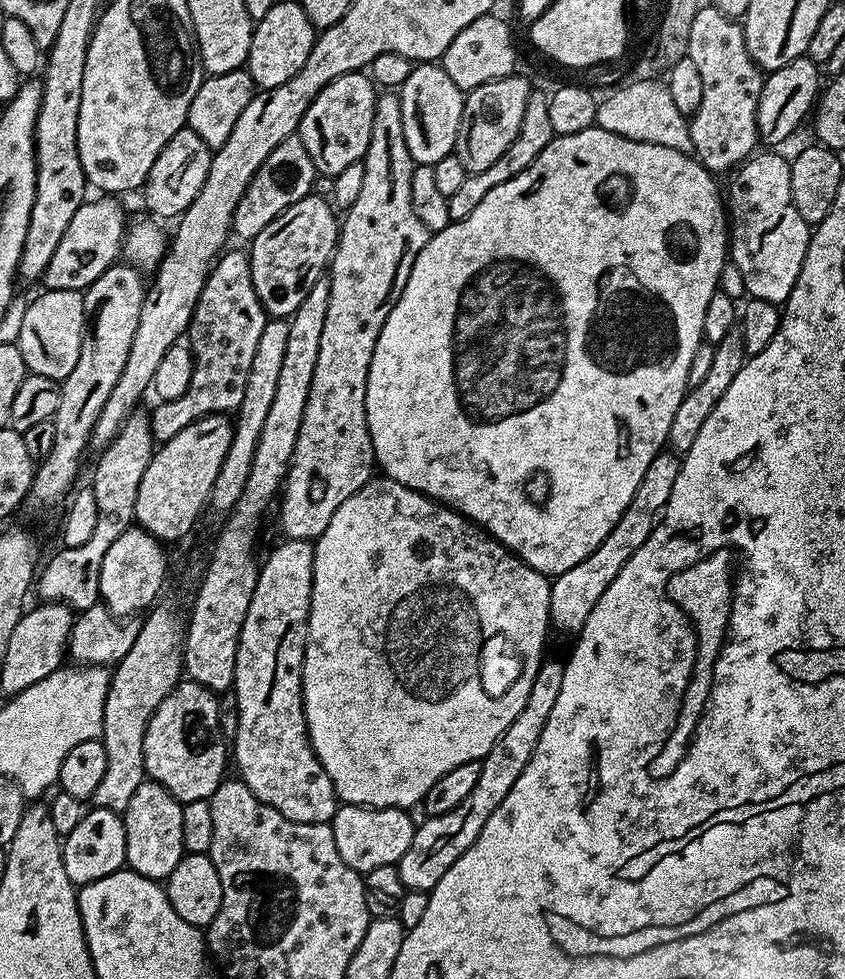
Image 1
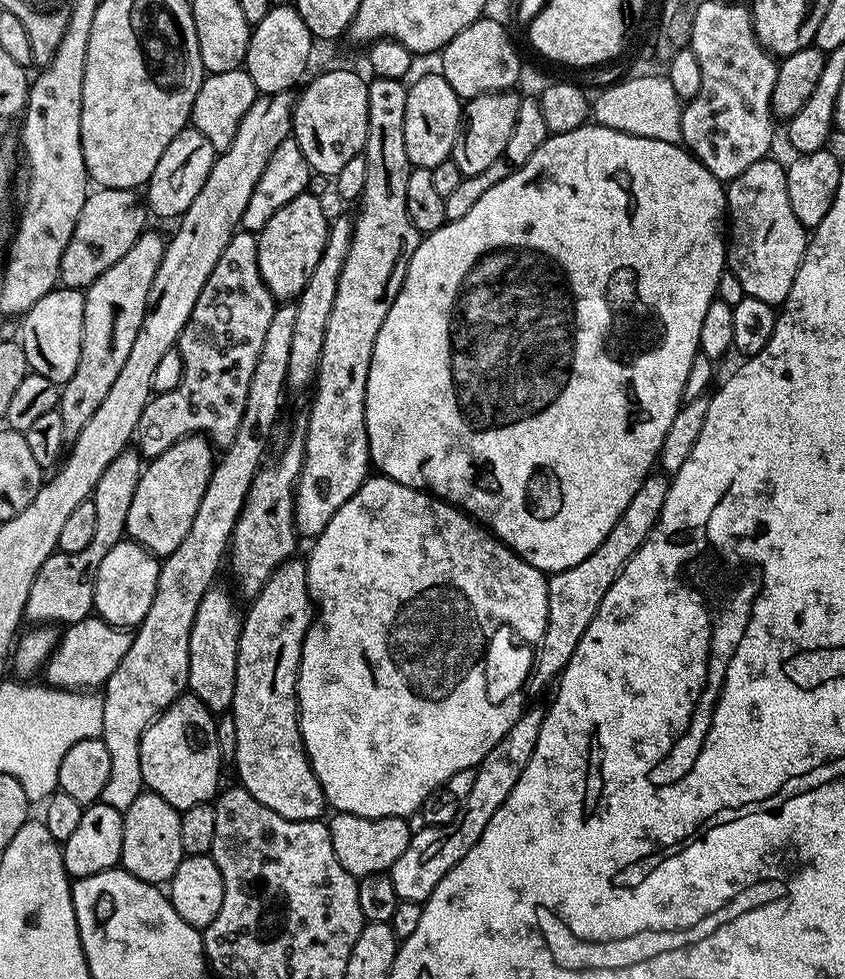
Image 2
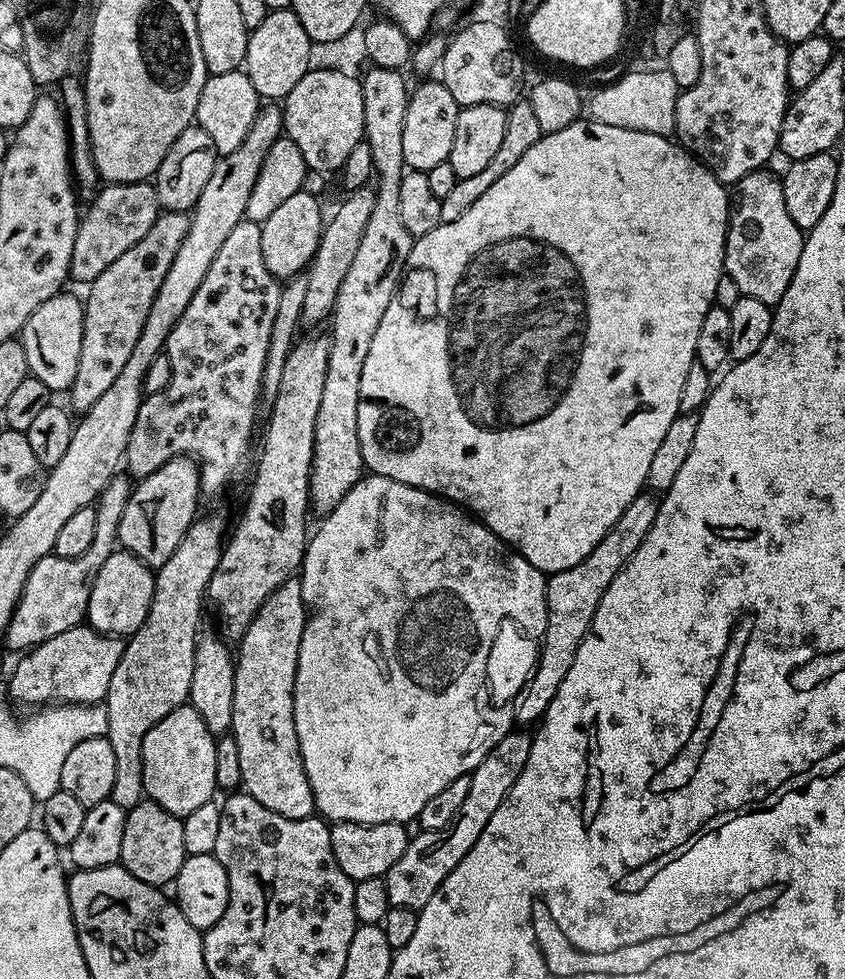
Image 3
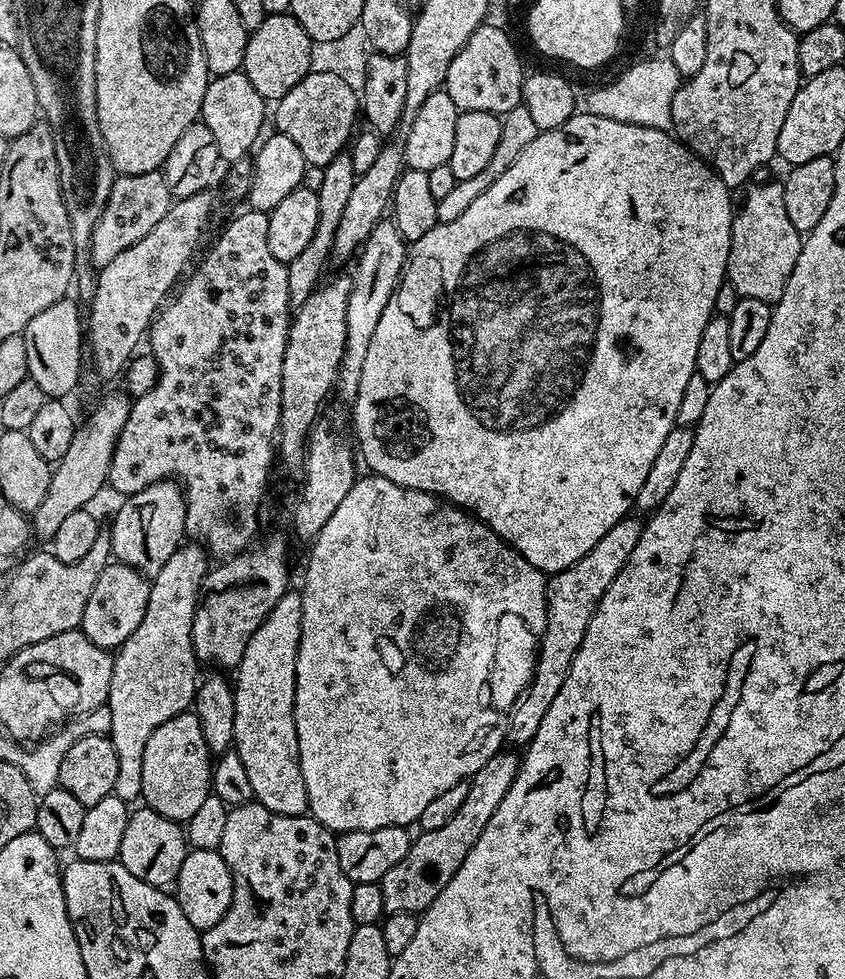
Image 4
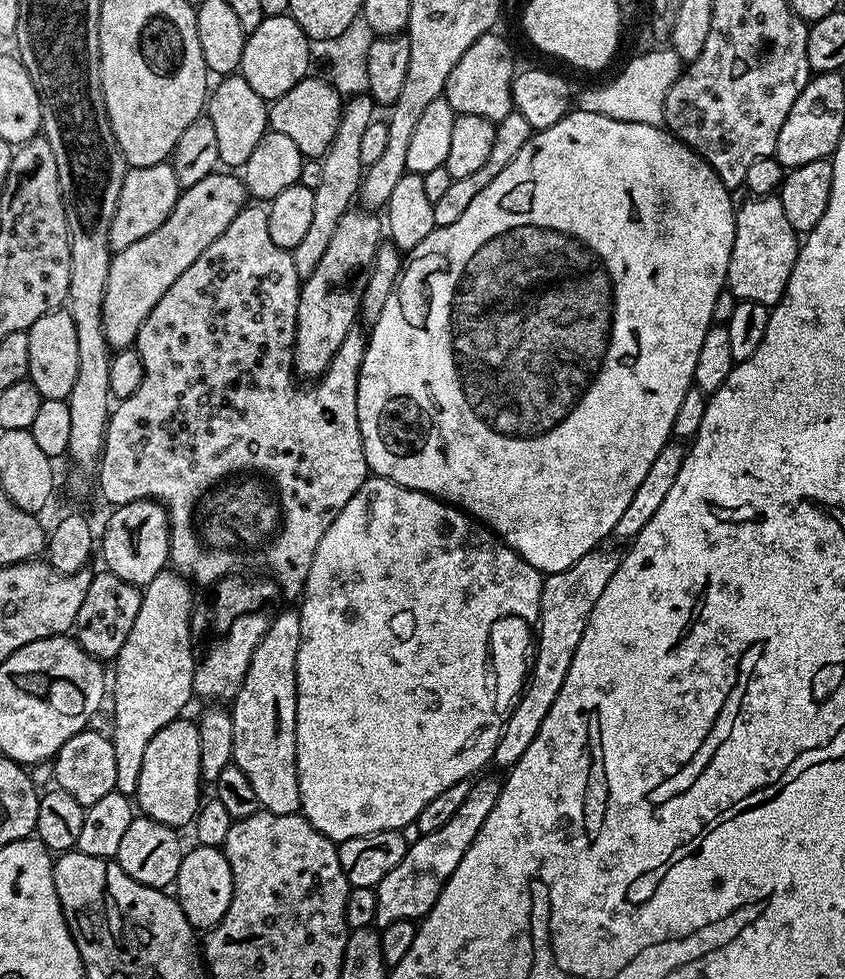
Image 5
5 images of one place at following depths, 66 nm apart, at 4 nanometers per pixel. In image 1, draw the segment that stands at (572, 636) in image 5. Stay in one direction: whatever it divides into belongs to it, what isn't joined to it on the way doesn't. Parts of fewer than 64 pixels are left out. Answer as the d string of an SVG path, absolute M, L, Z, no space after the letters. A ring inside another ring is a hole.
M668 450L657 452L654 462L646 466L646 474L642 474L642 482L638 482L638 490L634 490L634 498L630 498L630 506L618 518L614 530L606 534L604 541L578 566L570 566L562 574L558 574L551 581L550 590L550 614L548 619L551 627L560 632L572 632L578 634L586 626L586 618L590 618L590 610L598 606L598 598L606 594L606 590L612 587L612 583L630 562L630 558L650 538L650 534L656 529L656 522L664 514L664 508L670 502L670 494L674 494L674 482L678 482L678 474L682 460L679 455Z

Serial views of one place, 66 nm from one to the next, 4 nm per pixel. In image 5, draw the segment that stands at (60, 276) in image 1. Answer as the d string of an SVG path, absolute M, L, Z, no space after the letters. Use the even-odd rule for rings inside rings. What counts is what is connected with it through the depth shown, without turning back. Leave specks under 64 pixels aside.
M171 163L129 168L122 182L118 210L114 210L114 220L110 222L108 244L113 253L126 250L126 246L134 246L134 242L138 242L138 238L146 238L146 234L154 234L154 230L158 230L158 226L162 226L162 222L166 222L174 210L181 191Z

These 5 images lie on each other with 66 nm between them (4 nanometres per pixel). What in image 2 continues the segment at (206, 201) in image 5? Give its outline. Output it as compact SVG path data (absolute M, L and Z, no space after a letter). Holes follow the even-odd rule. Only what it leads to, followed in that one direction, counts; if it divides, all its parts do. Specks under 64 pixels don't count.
M146 230L136 239L134 246L110 270L106 270L84 292L84 329L82 330L82 354L78 370L62 385L58 410L62 414L65 437L74 438L90 422L90 414L98 410L102 398L110 390L114 378L122 371L126 357L134 346L138 326L148 309L150 286L158 266L162 262L165 237Z

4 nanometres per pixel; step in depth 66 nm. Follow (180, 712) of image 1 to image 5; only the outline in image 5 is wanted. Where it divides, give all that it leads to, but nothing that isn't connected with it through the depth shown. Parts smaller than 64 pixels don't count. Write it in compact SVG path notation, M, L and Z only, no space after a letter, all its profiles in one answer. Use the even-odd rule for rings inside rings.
M181 718L162 726L162 730L158 730L158 734L154 734L154 738L150 738L150 746L146 746L146 754L142 757L142 774L138 774L138 786L134 797L139 811L154 822L162 822L177 830L183 829L183 824L191 825L195 821L196 811L199 810L202 803L202 795L200 796L201 766L196 724L188 721L187 718Z

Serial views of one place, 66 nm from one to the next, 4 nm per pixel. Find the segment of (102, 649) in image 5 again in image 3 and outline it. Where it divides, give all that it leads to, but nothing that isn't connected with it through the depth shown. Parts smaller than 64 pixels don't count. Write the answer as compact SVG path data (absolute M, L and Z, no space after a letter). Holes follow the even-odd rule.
M123 550L112 552L110 558L106 558L102 570L98 570L98 578L94 578L94 586L90 590L87 627L106 636L131 636L139 630L142 622L146 622L148 607L154 598L155 585L153 569L143 564L135 554Z

